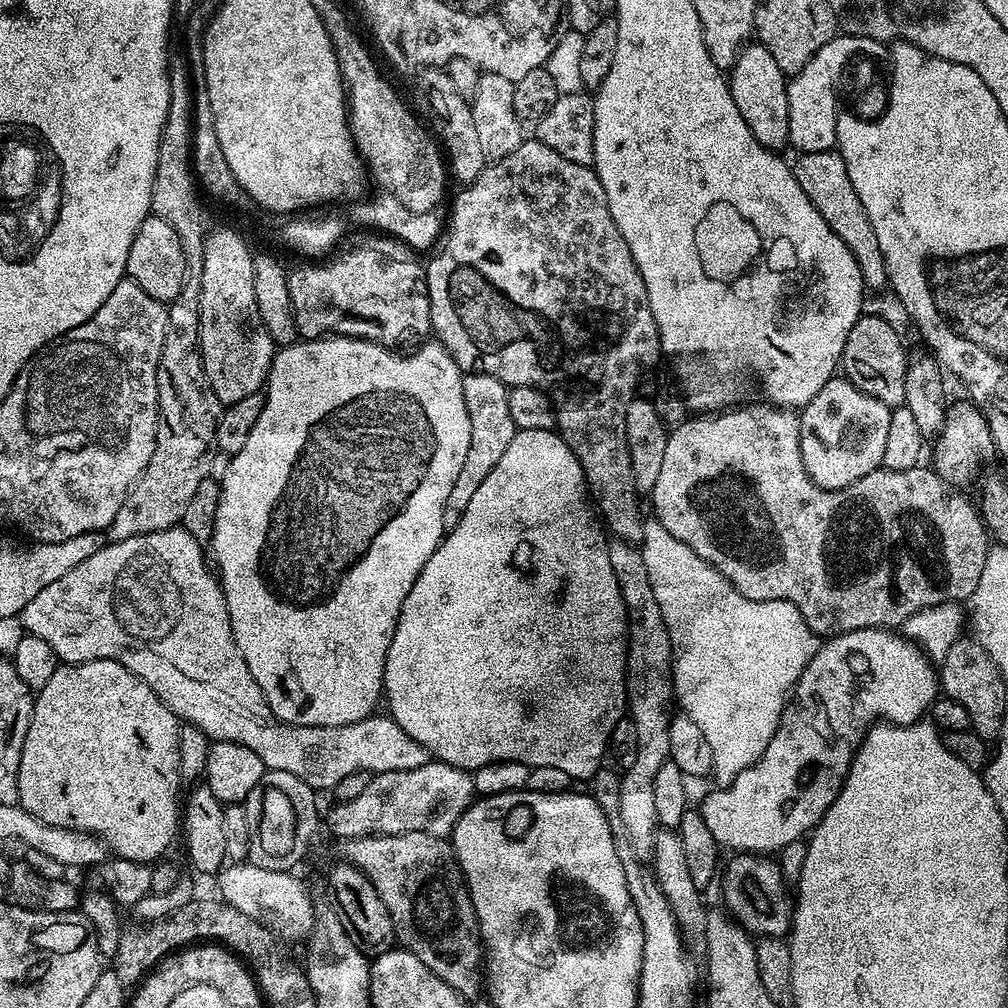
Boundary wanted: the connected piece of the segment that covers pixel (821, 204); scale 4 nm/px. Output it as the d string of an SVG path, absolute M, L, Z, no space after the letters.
M839 151L802 152L795 158L797 160L792 164L792 173L794 178L798 178L798 186L806 190L818 214L822 214L830 230L834 230L834 234L846 242L850 254L854 254L858 270L862 270L865 289L885 287L888 284L888 271L878 246L878 238L874 238L874 226L870 226L870 218L866 218L862 202L858 202L858 194L854 194L850 174L846 174L846 162L840 157Z

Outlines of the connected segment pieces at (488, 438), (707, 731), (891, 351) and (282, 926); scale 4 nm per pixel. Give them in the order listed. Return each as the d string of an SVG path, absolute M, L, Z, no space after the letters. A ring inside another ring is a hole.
M470 372L462 382L462 398L466 398L466 410L470 414L470 450L466 450L466 462L462 462L462 474L454 481L450 490L450 498L446 498L446 510L442 514L445 533L454 530L466 510L470 506L470 498L474 498L474 490L482 486L486 474L498 466L498 458L510 446L510 438L517 434L514 418L510 418L509 385L503 384L485 372Z
M645 519L642 555L646 574L650 578L650 586L654 590L654 598L658 601L658 610L662 610L662 618L666 622L668 636L672 640L672 684L676 688L676 700L679 707L680 704L684 707L681 708L683 715L694 718L694 723L702 729L702 735L706 737L706 742L710 742L712 776L716 780L715 783L720 786L730 785L734 782L734 778L738 778L738 774L742 774L752 764L757 764L762 758L766 746L770 746L770 738L774 738L774 734L778 730L792 690L795 688L802 670L806 670L810 658L814 658L814 654L819 650L822 643L821 637L813 632L811 626L805 622L802 614L789 600L751 600L746 598L714 565L707 564L690 548L686 541L679 540L668 528L664 527L664 523L660 520Z
M862 314L846 338L842 357L842 376L854 387L878 398L888 408L899 408L906 398L906 366L908 352L896 333L896 328L880 316Z
M234 862L225 865L216 879L222 888L225 903L234 905L248 917L267 920L275 930L292 938L307 937L315 927L315 908L307 885L295 873L264 870L251 862Z

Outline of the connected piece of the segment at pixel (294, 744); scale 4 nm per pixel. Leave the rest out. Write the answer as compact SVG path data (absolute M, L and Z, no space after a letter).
M183 526L105 543L94 554L90 554L90 558L86 558L86 562L78 562L78 566L74 566L74 570L62 574L62 578L58 578L58 582L50 582L50 586L46 586L46 590L42 590L42 594L38 594L38 598L34 598L34 602L30 602L24 607L22 623L25 633L50 642L50 646L54 646L54 654L57 661L65 664L81 664L87 660L113 660L122 666L126 666L126 670L130 670L134 675L140 676L142 682L146 682L146 686L150 686L150 690L154 690L154 694L158 694L160 701L177 718L198 726L198 730L205 732L209 740L213 742L229 740L235 744L246 746L250 750L254 750L254 754L258 754L258 758L262 758L265 769L273 772L294 774L294 778L302 778L302 782L306 782L313 790L321 790L320 788L335 789L336 784L342 782L342 778L346 778L346 774L354 774L355 772L367 772L369 774L397 772L398 770L412 770L429 763L429 752L418 742L414 742L414 738L410 738L410 734L406 734L406 730L402 730L402 726L398 726L398 722L393 720L391 715L388 714L383 714L384 716L373 714L367 716L365 720L359 720L353 724L330 726L329 728L296 726L295 724L284 724L280 721L270 710L270 706L266 702L258 682L254 682L254 678L250 674L250 670L234 642L226 598L223 590L220 588L220 581L214 575L209 561L208 564L204 561L204 552L205 549L198 542L194 542L194 538Z

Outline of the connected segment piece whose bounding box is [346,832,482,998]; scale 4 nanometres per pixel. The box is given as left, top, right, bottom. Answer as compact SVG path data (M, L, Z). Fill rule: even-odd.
M407 832L358 836L347 841L346 847L347 859L370 878L382 902L386 902L395 939L404 943L403 951L413 952L426 962L460 996L479 997L482 992L480 923L451 843L443 836Z

